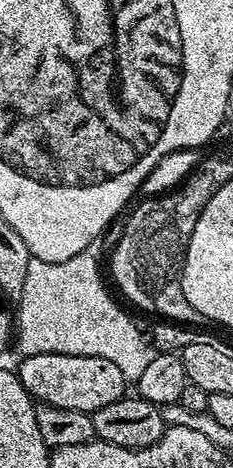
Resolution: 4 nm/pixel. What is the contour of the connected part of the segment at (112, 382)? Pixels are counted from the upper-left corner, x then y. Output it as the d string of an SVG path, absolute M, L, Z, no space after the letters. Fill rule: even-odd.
M48 353L25 357L22 362L19 376L23 387L30 397L47 405L67 407L91 415L99 407L107 407L107 403L115 403L127 393L123 371L119 371L111 359Z

